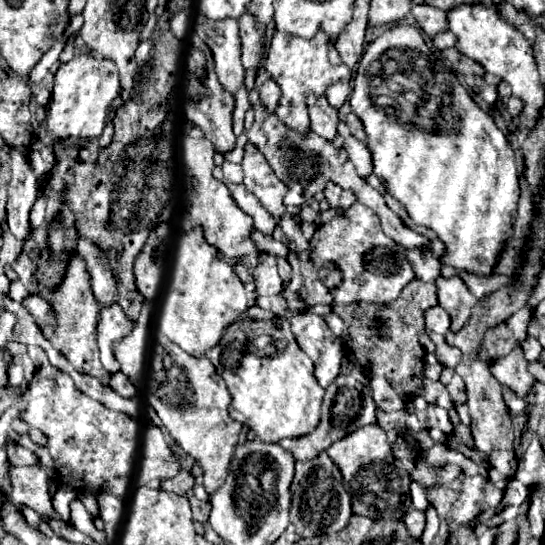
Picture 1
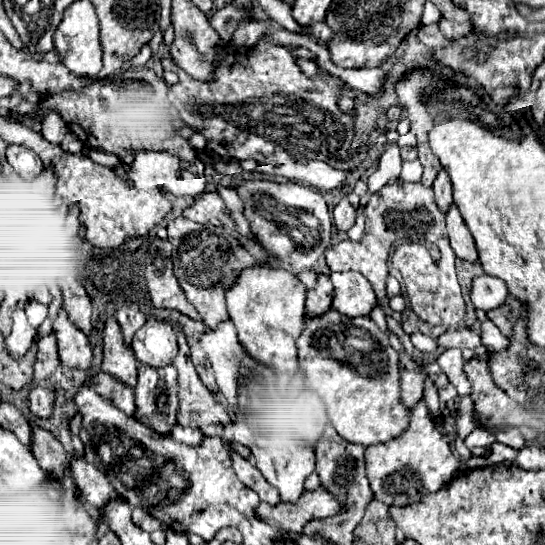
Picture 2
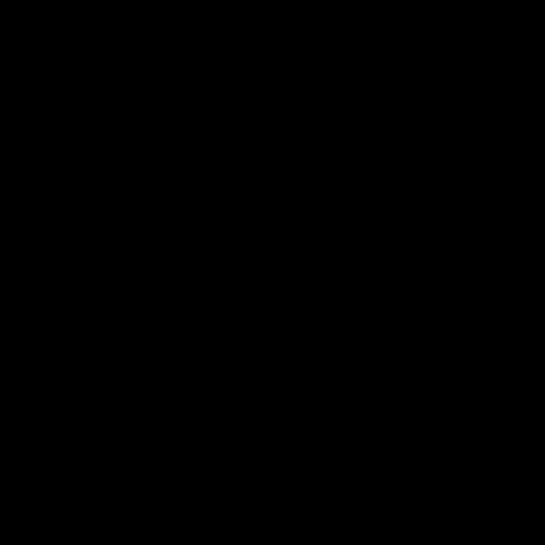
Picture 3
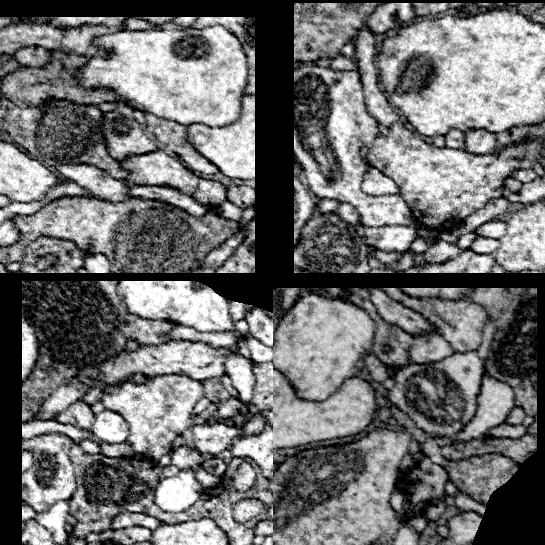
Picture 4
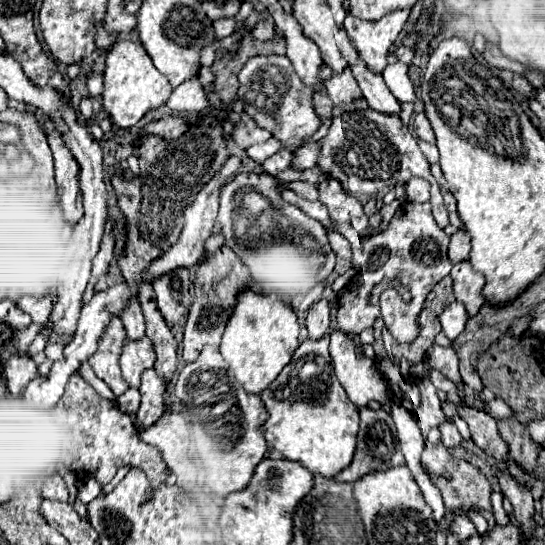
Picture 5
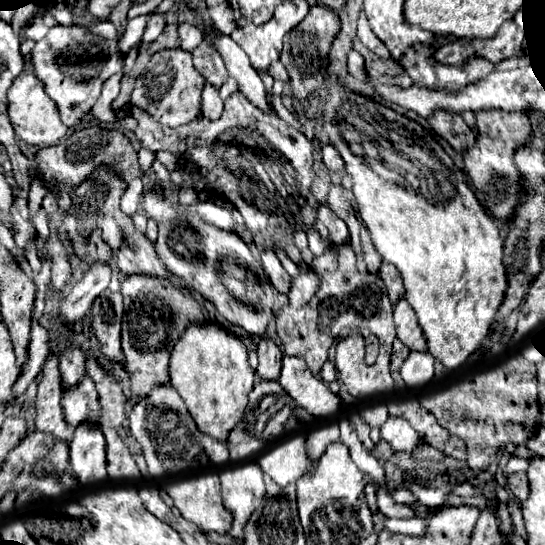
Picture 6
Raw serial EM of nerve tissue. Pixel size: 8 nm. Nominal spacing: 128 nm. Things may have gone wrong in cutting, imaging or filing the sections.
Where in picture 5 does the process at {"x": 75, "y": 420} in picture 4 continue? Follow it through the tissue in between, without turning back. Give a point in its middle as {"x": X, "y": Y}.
{"x": 459, "y": 248}

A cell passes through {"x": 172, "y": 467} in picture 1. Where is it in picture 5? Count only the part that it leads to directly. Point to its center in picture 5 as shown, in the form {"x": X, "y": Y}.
{"x": 92, "y": 435}

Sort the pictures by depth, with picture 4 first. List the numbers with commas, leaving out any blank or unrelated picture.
4, 1, 5, 6, 2

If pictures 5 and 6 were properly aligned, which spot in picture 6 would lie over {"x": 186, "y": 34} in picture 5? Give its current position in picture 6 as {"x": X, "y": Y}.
{"x": 69, "y": 66}

